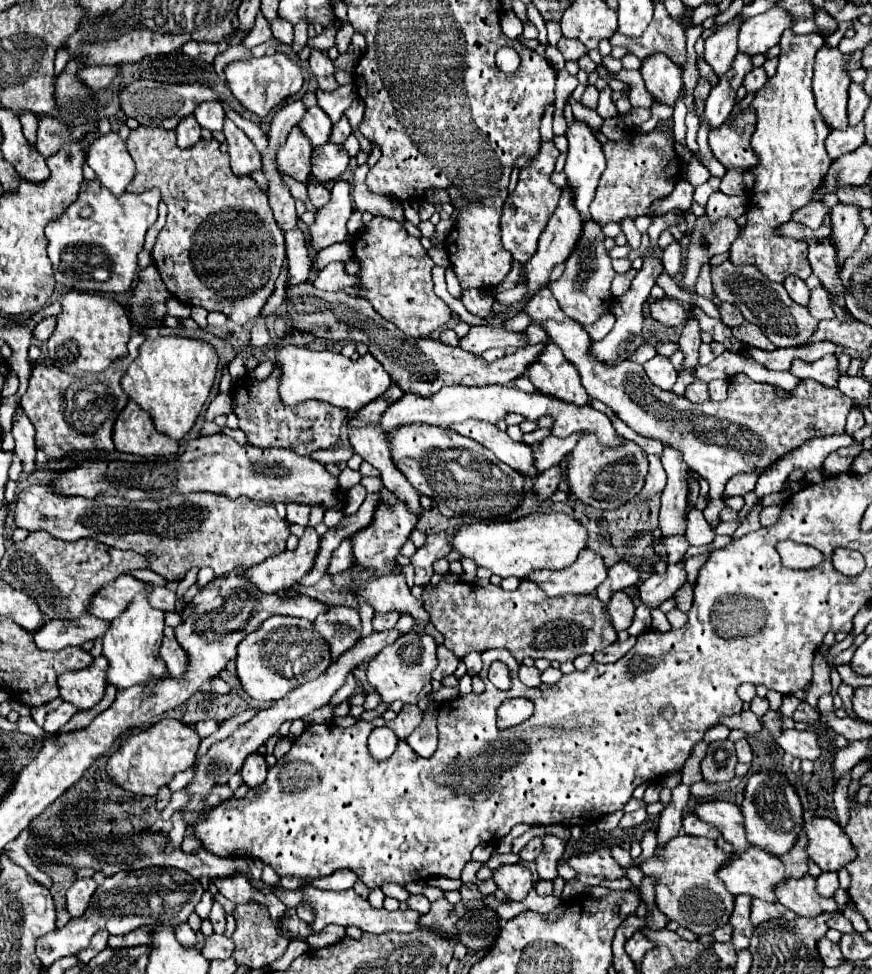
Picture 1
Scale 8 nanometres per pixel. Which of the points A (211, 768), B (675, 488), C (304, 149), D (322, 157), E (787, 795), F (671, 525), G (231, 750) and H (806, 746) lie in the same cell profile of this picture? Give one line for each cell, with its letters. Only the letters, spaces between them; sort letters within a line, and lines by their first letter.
A G
B F
C
D
E
H

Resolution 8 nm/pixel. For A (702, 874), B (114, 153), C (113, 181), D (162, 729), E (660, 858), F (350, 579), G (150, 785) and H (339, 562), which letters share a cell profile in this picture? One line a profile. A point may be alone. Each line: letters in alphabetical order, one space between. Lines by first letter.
A E
B C
D G
F
H

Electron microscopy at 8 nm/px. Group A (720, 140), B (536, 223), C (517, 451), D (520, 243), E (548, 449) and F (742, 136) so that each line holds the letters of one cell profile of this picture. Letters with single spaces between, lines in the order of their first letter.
A F
B D
C
E

